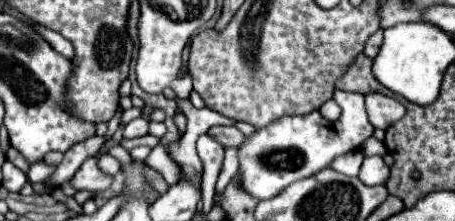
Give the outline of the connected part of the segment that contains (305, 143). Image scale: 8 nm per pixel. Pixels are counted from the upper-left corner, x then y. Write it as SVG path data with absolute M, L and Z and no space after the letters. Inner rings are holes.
M336 90L332 98L342 108L342 114L335 122L326 120L319 113L284 116L258 130L254 136L248 136L248 140L240 146L240 170L244 188L254 198L268 200L278 196L278 192L282 192L292 182L320 172L322 168L330 166L334 156L358 150L372 136L374 128L368 120L362 94Z

